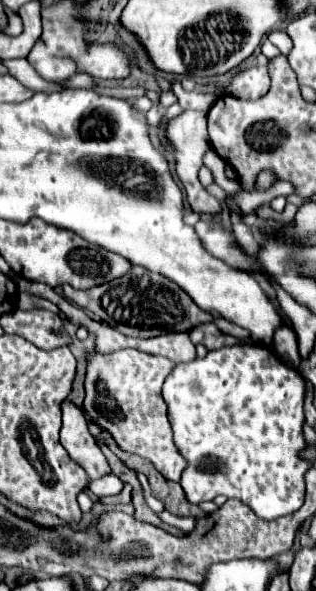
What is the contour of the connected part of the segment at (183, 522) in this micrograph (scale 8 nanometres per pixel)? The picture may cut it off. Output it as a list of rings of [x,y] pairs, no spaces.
[[[166,510],[157,515],[163,522],[182,530],[184,533],[191,532],[195,527],[196,520],[192,517],[179,517]]]

